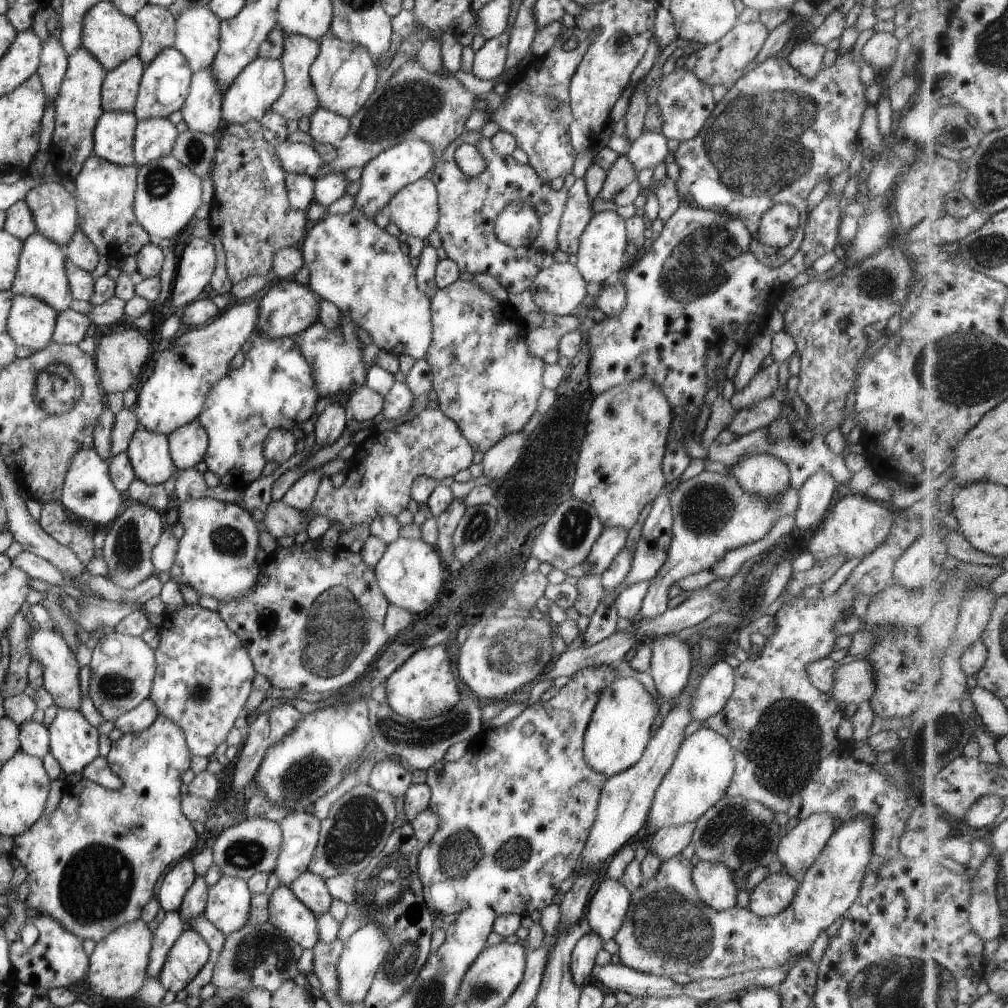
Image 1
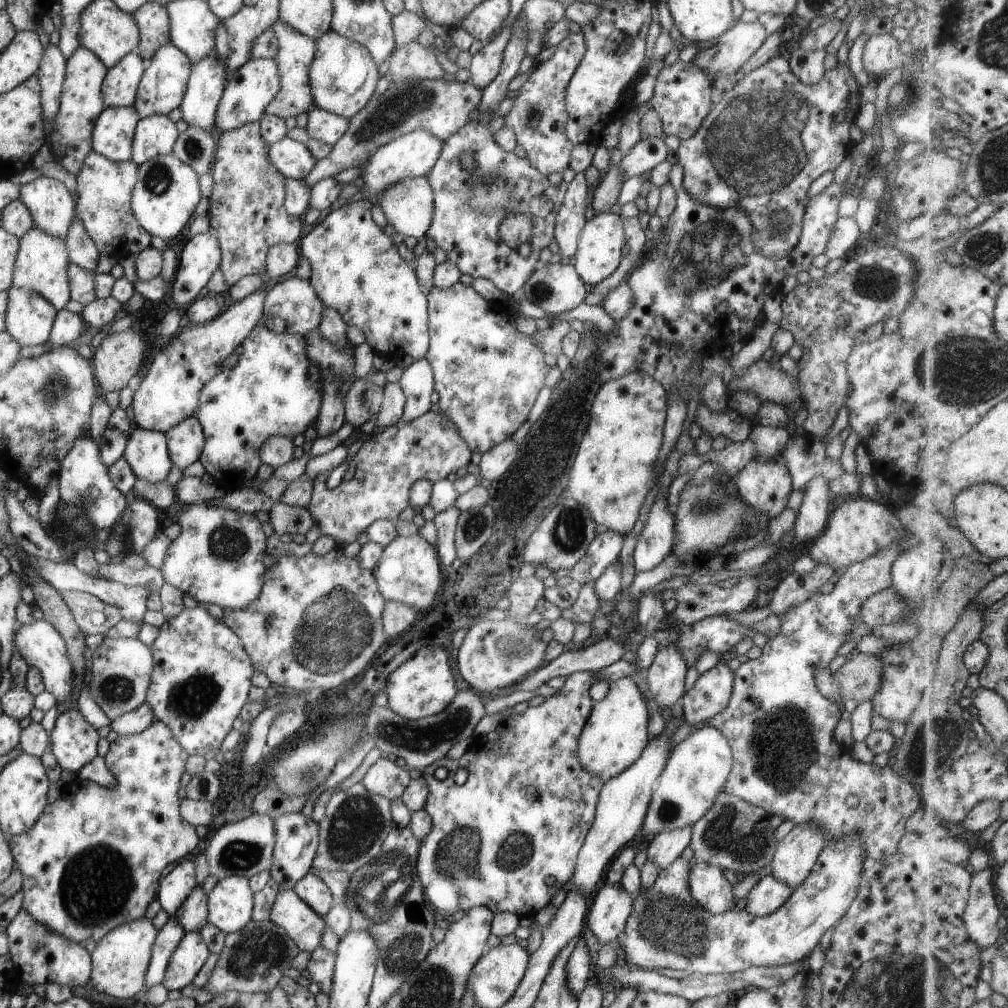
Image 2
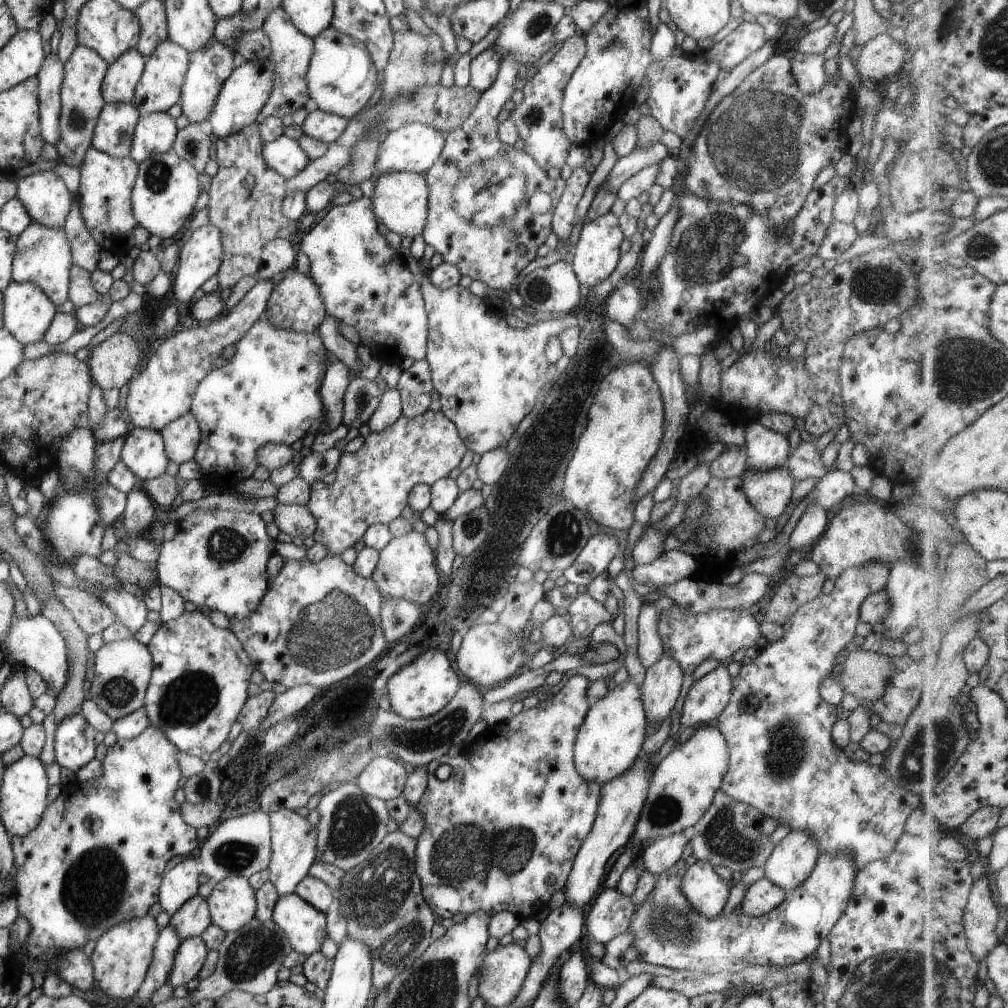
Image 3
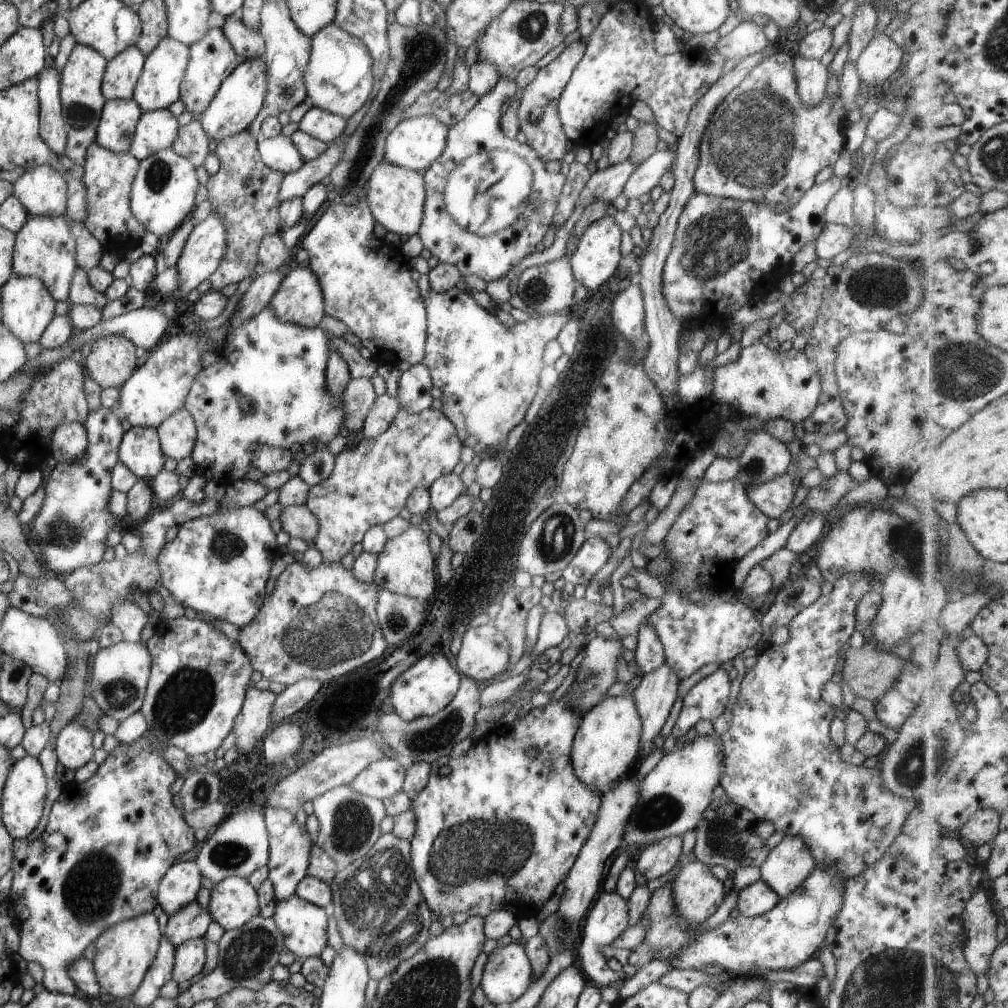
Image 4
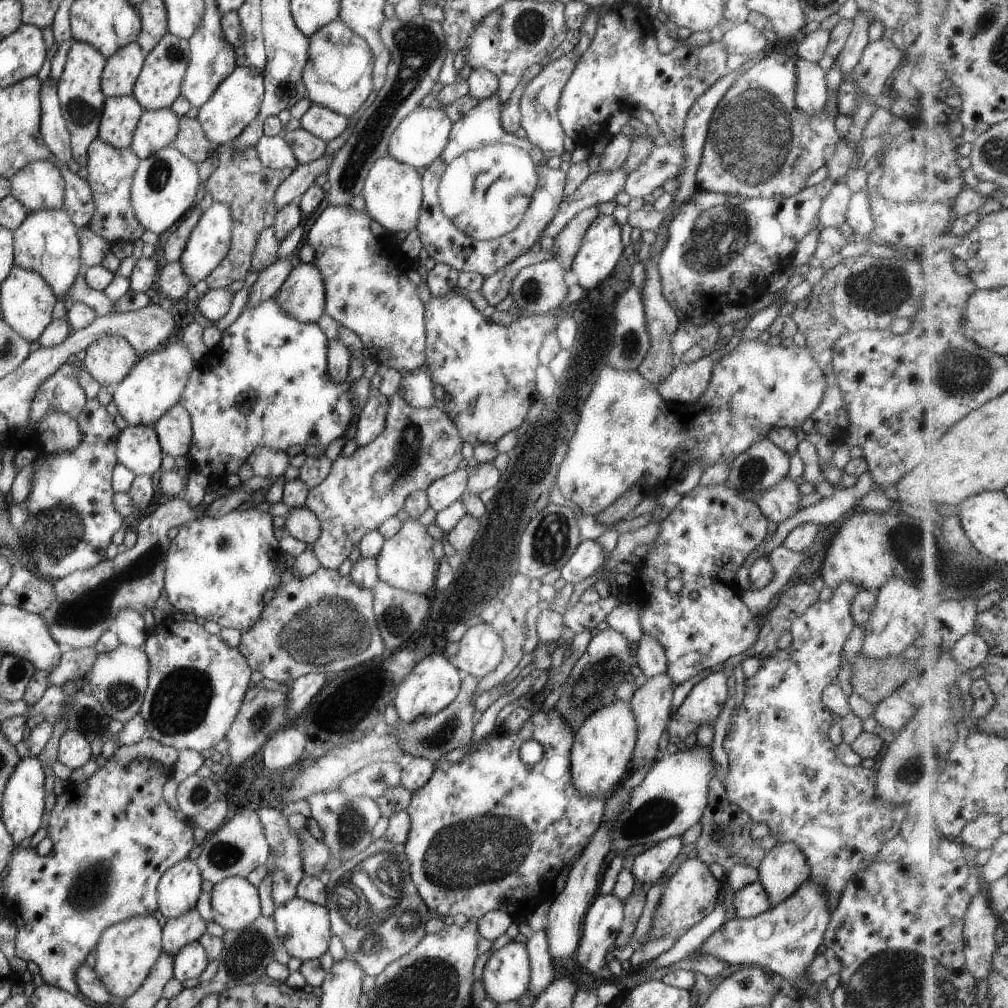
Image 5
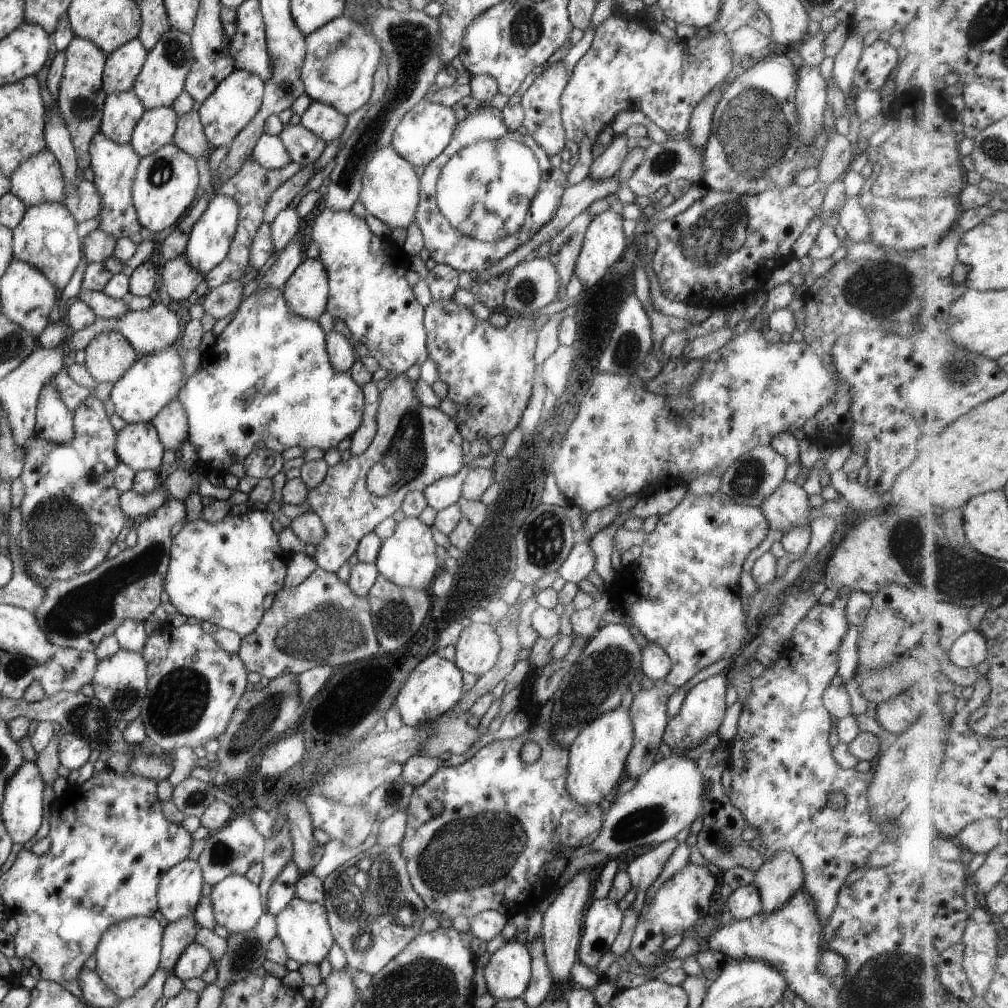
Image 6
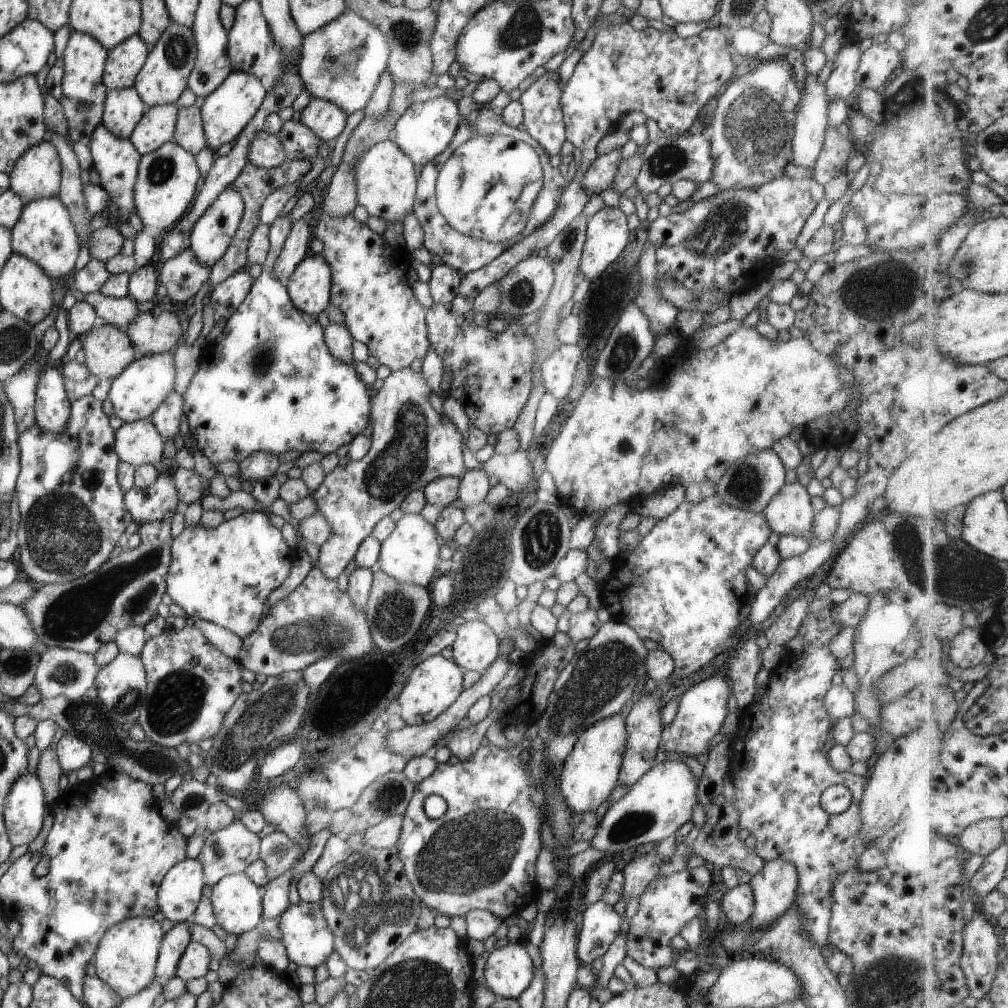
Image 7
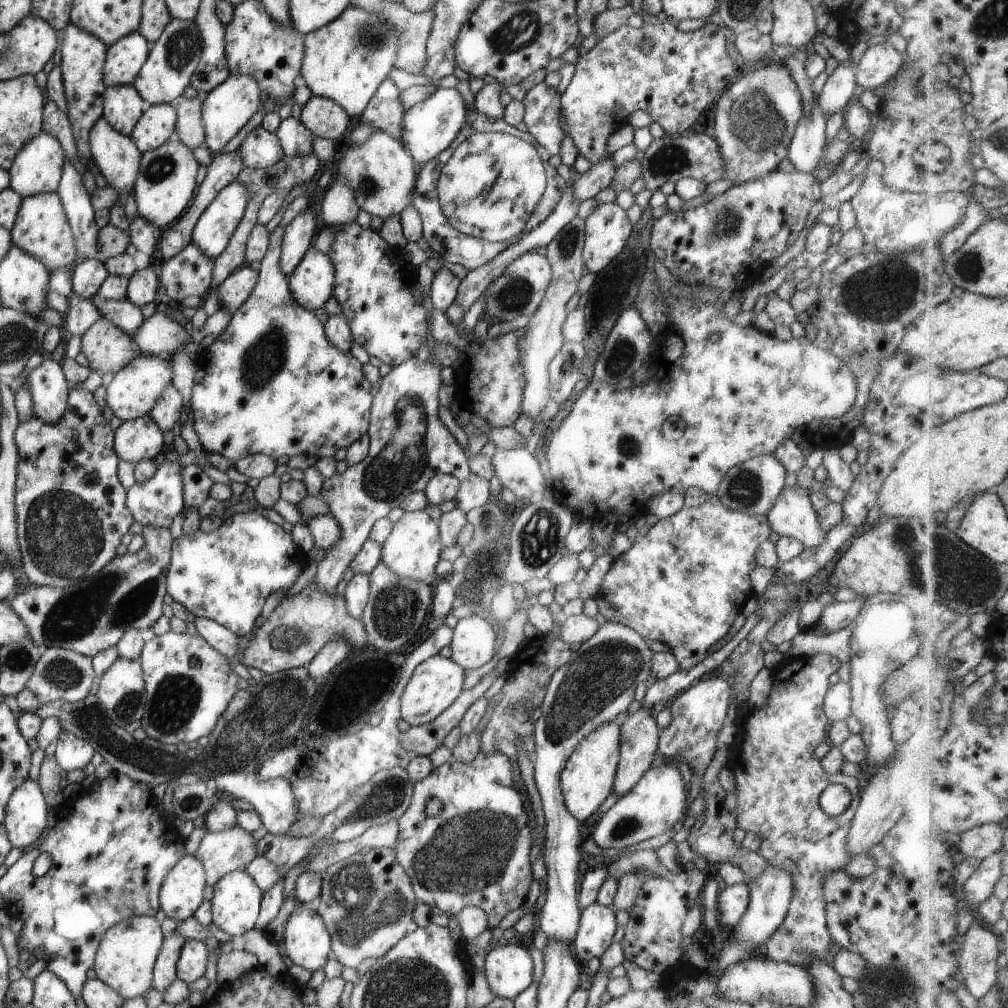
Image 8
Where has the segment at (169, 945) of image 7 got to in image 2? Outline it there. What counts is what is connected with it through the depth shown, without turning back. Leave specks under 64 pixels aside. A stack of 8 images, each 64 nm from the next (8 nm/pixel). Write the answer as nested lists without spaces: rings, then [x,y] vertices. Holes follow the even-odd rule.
[[[195,885],[181,906],[174,912],[173,917],[182,926],[184,932],[197,931],[204,925],[207,918],[206,892],[202,885]]]

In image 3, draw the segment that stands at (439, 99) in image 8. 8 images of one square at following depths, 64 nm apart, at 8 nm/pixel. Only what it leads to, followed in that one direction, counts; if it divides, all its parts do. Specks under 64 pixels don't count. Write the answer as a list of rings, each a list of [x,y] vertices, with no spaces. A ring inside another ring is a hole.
[[[407,123],[401,125],[398,129],[391,131],[382,140],[381,144],[378,146],[377,156],[373,165],[373,174],[370,176],[370,180],[373,181],[379,176],[387,173],[398,173],[405,171],[408,173],[419,173],[424,174],[426,170],[437,160],[439,153],[444,145],[445,134],[431,128],[430,126],[425,126],[423,123]]]

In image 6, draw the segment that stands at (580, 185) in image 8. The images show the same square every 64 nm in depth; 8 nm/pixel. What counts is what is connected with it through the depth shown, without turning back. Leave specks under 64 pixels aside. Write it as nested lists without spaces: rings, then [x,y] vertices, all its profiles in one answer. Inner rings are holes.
[[[625,134],[614,135],[612,141],[592,160],[587,178],[601,180],[615,175],[628,153],[628,142]]]

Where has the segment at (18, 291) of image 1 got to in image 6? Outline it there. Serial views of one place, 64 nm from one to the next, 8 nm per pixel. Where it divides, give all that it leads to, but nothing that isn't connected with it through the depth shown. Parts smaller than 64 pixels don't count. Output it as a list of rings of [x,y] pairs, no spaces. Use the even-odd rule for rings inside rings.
[[[42,202],[26,207],[21,220],[13,229],[14,260],[40,270],[61,296],[65,286],[71,284],[69,278],[82,256],[82,244],[75,231],[76,224],[62,203]]]

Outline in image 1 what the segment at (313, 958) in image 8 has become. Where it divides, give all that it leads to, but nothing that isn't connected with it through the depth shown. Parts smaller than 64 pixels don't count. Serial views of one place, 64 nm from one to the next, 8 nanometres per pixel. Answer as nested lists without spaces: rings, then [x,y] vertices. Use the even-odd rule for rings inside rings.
[[[277,886],[267,901],[268,920],[284,932],[302,950],[311,949],[318,941],[314,915],[287,886]]]

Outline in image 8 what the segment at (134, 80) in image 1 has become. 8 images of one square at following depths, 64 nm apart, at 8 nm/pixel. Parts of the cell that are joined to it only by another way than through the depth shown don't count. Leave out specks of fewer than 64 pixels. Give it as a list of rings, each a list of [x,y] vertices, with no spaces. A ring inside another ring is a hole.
[[[137,30],[106,47],[106,59],[102,66],[103,84],[106,87],[132,85],[147,58],[150,46]]]

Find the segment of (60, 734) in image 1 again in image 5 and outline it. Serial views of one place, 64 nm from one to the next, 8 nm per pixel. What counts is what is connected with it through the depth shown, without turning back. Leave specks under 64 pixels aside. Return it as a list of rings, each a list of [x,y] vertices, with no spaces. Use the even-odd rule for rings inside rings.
[[[69,726],[58,740],[56,759],[71,768],[83,766],[91,758],[89,742],[82,733]]]

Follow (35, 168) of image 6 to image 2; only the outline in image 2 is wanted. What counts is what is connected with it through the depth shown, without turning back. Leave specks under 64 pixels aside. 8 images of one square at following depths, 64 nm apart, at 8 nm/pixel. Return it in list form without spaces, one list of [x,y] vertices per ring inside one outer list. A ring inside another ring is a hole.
[[[39,177],[33,182],[23,184],[19,187],[18,199],[27,207],[30,212],[33,224],[41,232],[50,234],[54,237],[64,239],[66,237],[68,226],[74,217],[75,200],[67,188],[57,179]]]

